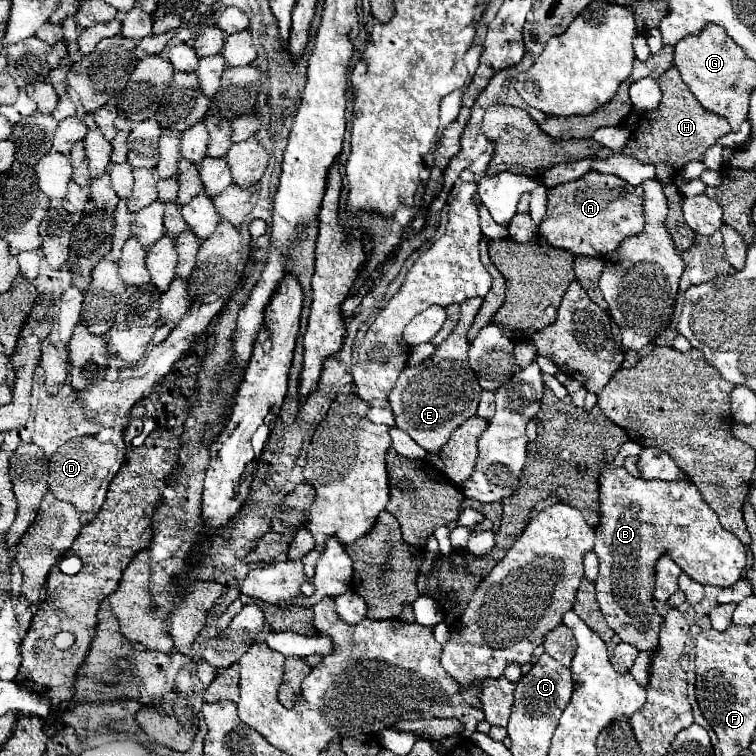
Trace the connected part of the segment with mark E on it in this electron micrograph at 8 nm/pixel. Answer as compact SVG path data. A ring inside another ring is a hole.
M469 298L461 302L461 318L457 328L437 347L433 356L417 366L407 366L389 394L389 404L393 408L397 428L405 430L421 448L431 454L437 454L441 446L449 442L453 430L457 430L457 426L461 426L461 422L467 418L475 416L479 406L481 386L467 362L467 330L473 324L481 302L483 298Z

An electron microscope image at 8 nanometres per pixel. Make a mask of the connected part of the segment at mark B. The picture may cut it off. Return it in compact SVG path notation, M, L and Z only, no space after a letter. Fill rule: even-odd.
M607 466L599 476L601 488L601 522L595 528L595 554L599 556L599 576L595 580L597 602L607 624L617 632L623 642L633 644L637 650L655 650L663 616L653 606L653 584L655 584L655 562L667 552L685 574L699 584L707 586L731 586L743 576L745 570L745 546L741 540L727 532L713 508L701 498L697 486L689 480L641 480L629 476L625 468Z

